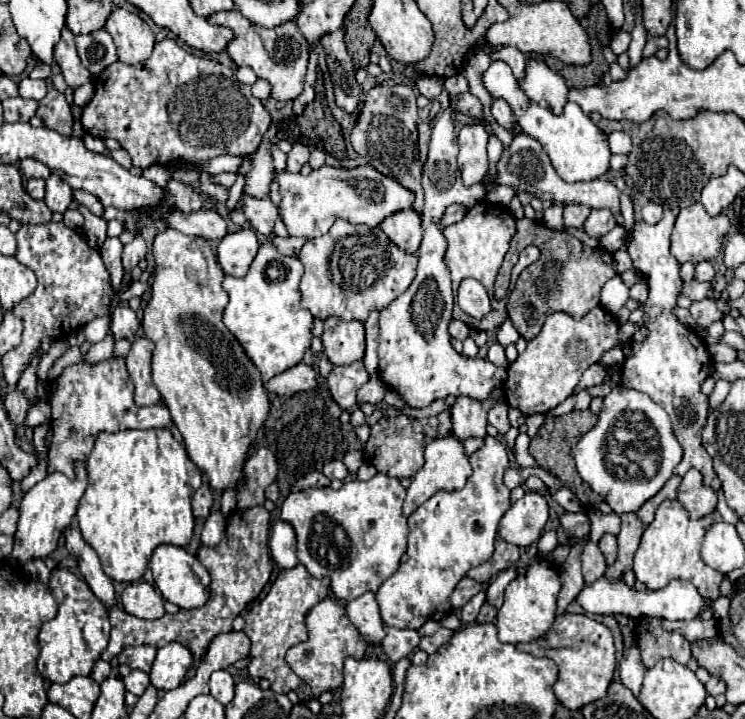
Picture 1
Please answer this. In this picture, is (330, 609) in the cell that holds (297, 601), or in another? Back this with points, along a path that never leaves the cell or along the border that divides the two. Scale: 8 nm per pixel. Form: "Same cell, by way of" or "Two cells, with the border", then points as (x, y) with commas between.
Two cells, with the border (285, 655), (289, 648), (307, 641), (308, 632), (305, 624), (307, 614), (313, 609), (315, 604), (331, 596)

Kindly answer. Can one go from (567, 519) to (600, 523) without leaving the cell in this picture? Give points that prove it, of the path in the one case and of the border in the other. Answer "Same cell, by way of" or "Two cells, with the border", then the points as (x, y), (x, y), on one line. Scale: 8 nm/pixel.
Two cells, with the border (585, 511), (590, 520), (590, 532), (588, 535), (588, 539)

